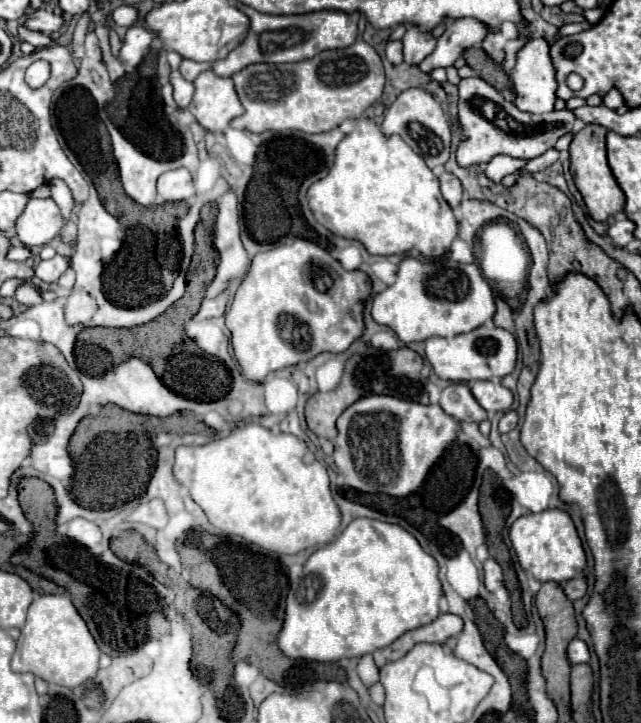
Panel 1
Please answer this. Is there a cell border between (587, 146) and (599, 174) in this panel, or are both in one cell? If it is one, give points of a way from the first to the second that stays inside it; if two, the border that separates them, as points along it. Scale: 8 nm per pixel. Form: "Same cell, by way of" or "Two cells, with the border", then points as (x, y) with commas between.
Same cell, by way of (591, 160)

